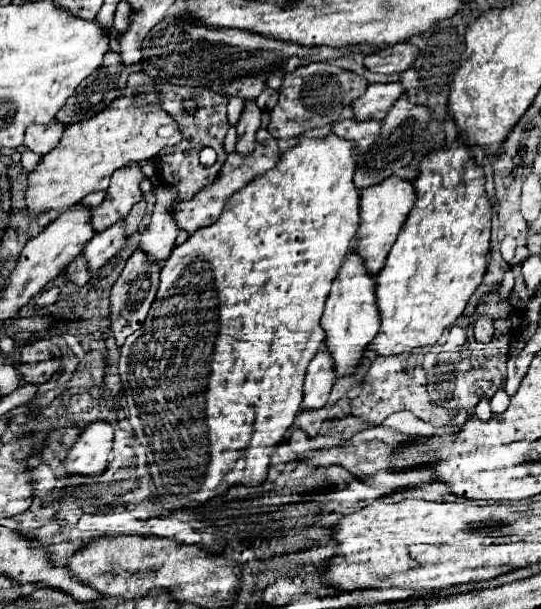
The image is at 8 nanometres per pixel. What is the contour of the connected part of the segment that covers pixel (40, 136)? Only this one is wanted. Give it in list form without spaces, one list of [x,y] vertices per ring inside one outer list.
[[[56,121],[48,123],[48,125],[30,125],[26,129],[24,145],[38,155],[46,155],[48,151],[52,151],[56,147],[56,143],[62,137],[62,131],[64,131],[64,127]]]

